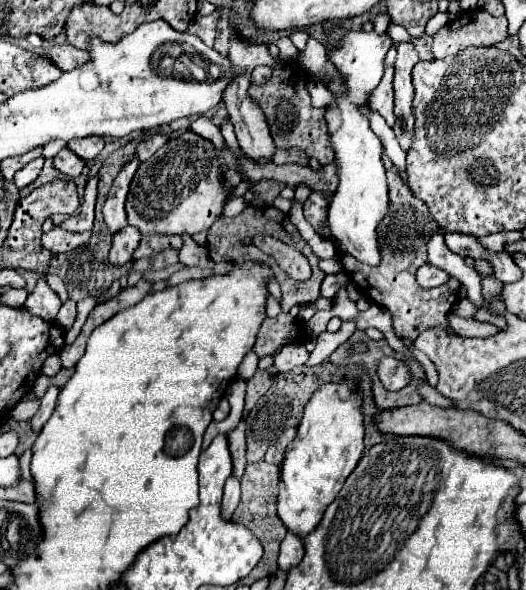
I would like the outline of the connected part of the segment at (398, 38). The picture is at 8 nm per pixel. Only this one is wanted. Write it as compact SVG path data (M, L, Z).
M390 23L387 29L387 34L391 37L393 43L410 42L411 37L401 25Z

